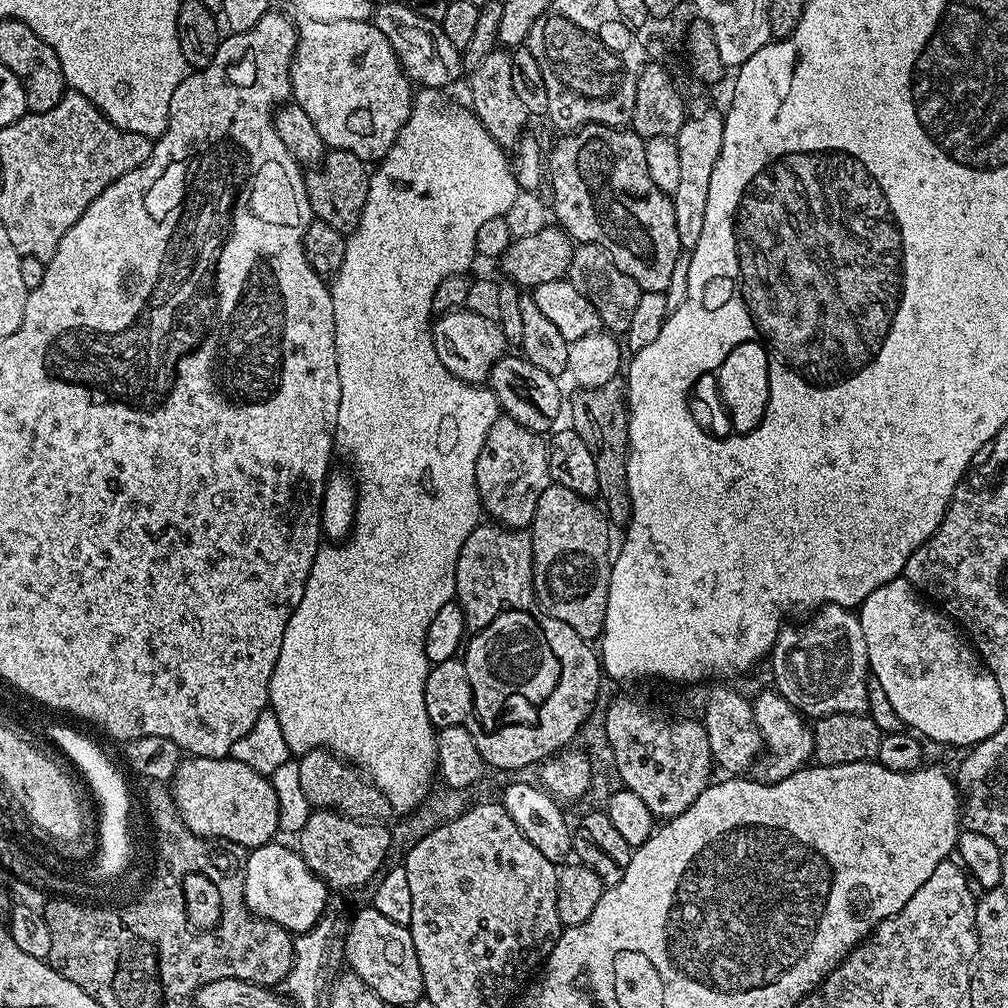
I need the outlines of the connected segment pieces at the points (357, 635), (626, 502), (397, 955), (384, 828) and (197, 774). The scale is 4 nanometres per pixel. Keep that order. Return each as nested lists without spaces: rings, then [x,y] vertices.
[[[421,87],[415,93],[412,113],[402,126],[394,146],[390,146],[387,154],[371,169],[362,218],[356,229],[345,239],[346,254],[342,258],[342,266],[330,280],[340,383],[335,447],[339,451],[341,448],[352,463],[351,471],[354,473],[357,490],[356,520],[352,523],[352,530],[347,539],[343,542],[329,543],[317,550],[306,582],[306,590],[302,594],[302,602],[298,602],[282,634],[278,662],[274,666],[274,674],[268,687],[270,710],[278,718],[278,726],[282,726],[282,734],[286,734],[289,753],[303,754],[315,748],[327,748],[335,752],[337,756],[366,773],[367,779],[375,784],[378,790],[382,790],[382,794],[386,794],[392,811],[396,814],[407,814],[418,807],[426,798],[438,772],[437,729],[432,723],[430,714],[426,714],[424,697],[426,678],[430,671],[424,649],[426,630],[430,626],[430,618],[434,618],[434,614],[438,614],[442,606],[453,603],[456,595],[456,567],[462,542],[466,542],[466,538],[482,520],[482,505],[476,485],[478,454],[482,454],[482,442],[486,442],[490,426],[494,426],[496,417],[501,415],[500,404],[496,401],[491,388],[467,384],[465,380],[450,374],[446,366],[442,366],[442,358],[438,358],[438,350],[434,350],[430,331],[434,319],[432,299],[434,290],[438,290],[438,282],[442,282],[442,278],[459,276],[469,271],[467,268],[471,266],[472,259],[476,260],[478,256],[475,248],[478,230],[490,218],[503,217],[513,205],[514,198],[517,198],[522,191],[516,181],[516,175],[512,172],[509,153],[504,153],[507,151],[502,145],[494,138],[490,138],[480,119],[472,113],[471,107],[459,108],[458,105],[444,100],[444,95],[443,91],[425,87]]]
[[[623,375],[597,388],[581,388],[570,396],[570,426],[590,446],[594,466],[598,470],[598,500],[613,525],[627,525],[632,513],[630,490],[626,482],[628,465],[628,386]]]
[[[365,906],[360,913],[348,924],[345,934],[344,958],[347,967],[358,976],[386,1005],[405,1006],[424,996],[424,983],[422,982],[422,966],[418,966],[418,954],[414,950],[414,938],[405,925],[390,922],[383,914],[371,906]]]
[[[316,810],[298,835],[298,851],[306,866],[329,889],[348,892],[351,888],[371,885],[385,867],[388,847],[393,847],[392,829],[387,823],[373,824],[367,820],[352,820],[341,812]]]
[[[201,756],[181,759],[170,791],[186,826],[206,840],[229,840],[251,850],[273,843],[272,835],[280,832],[278,797],[271,779],[237,760]]]

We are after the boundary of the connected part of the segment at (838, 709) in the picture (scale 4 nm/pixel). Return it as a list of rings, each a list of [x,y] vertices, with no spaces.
[[[825,604],[809,616],[812,617],[800,629],[784,626],[776,635],[770,653],[775,691],[808,718],[847,712],[867,713],[870,669],[859,615],[837,604]]]

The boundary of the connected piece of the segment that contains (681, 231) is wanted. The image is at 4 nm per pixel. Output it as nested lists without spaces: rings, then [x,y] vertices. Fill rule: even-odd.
[[[704,108],[687,117],[682,130],[675,136],[680,159],[680,177],[678,190],[670,195],[674,206],[674,222],[678,225],[678,242],[681,249],[691,250],[698,246],[698,238],[702,238],[702,226],[706,222],[706,197],[710,195],[710,174],[714,174],[714,166],[718,162],[718,154],[722,150],[722,134],[724,133],[724,112],[716,108]]]

